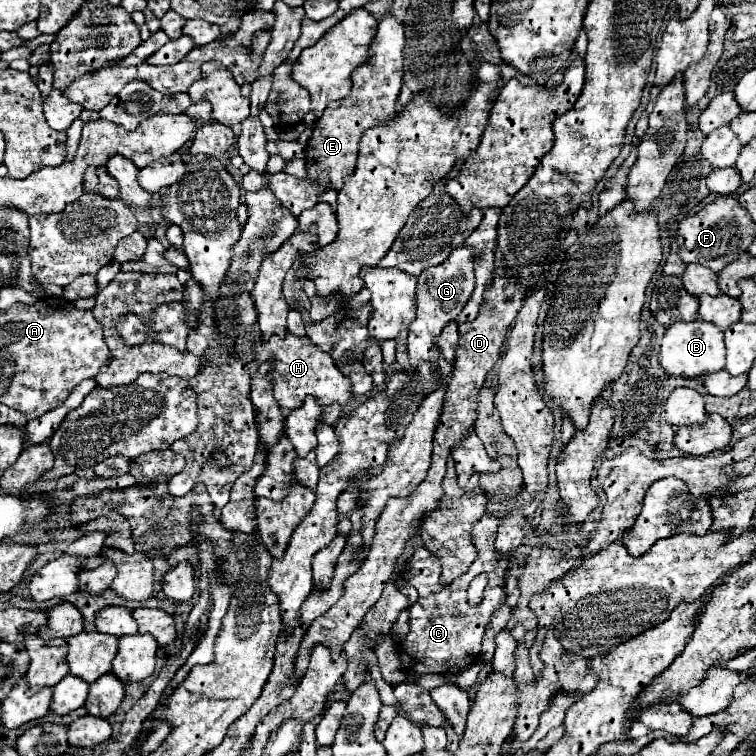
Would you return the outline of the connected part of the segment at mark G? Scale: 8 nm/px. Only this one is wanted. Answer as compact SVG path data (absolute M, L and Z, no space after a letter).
M458 246L454 252L450 252L450 256L442 264L434 266L434 268L426 268L426 272L422 272L418 276L418 288L416 288L418 310L416 310L414 322L408 328L408 356L414 364L418 360L430 360L432 364L436 364L438 354L432 350L434 338L442 332L446 322L458 318L458 314L462 312L462 308L466 306L466 302L470 300L470 296L474 292L476 276L474 276L472 258L474 258L472 248Z

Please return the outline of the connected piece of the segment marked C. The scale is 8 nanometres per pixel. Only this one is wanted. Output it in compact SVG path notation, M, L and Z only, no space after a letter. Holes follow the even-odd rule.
M484 512L484 516L478 520L478 524L474 524L472 540L474 540L474 548L478 550L478 558L472 562L472 566L468 568L468 572L462 578L454 580L448 586L440 584L439 558L425 547L416 546L412 552L412 558L404 562L406 570L404 570L402 578L418 590L418 600L416 600L416 604L410 606L410 632L398 644L398 656L400 656L404 672L410 672L410 674L438 672L438 674L454 678L464 668L468 668L470 664L474 664L478 660L480 644L482 644L484 632L488 628L488 622L506 596L502 586L504 586L504 574L508 570L508 556L498 558L498 550L494 546L498 522L500 520L496 516L492 516L490 512ZM478 574L488 576L488 586L484 590L484 598L480 600L480 604L470 606L466 592L468 592L470 582Z

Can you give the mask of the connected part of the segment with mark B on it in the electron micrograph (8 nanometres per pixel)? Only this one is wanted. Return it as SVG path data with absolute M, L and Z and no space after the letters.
M694 320L694 322L674 322L666 328L662 346L658 352L658 362L672 376L698 378L698 376L722 370L724 356L726 356L726 348L724 348L722 330L710 322Z

